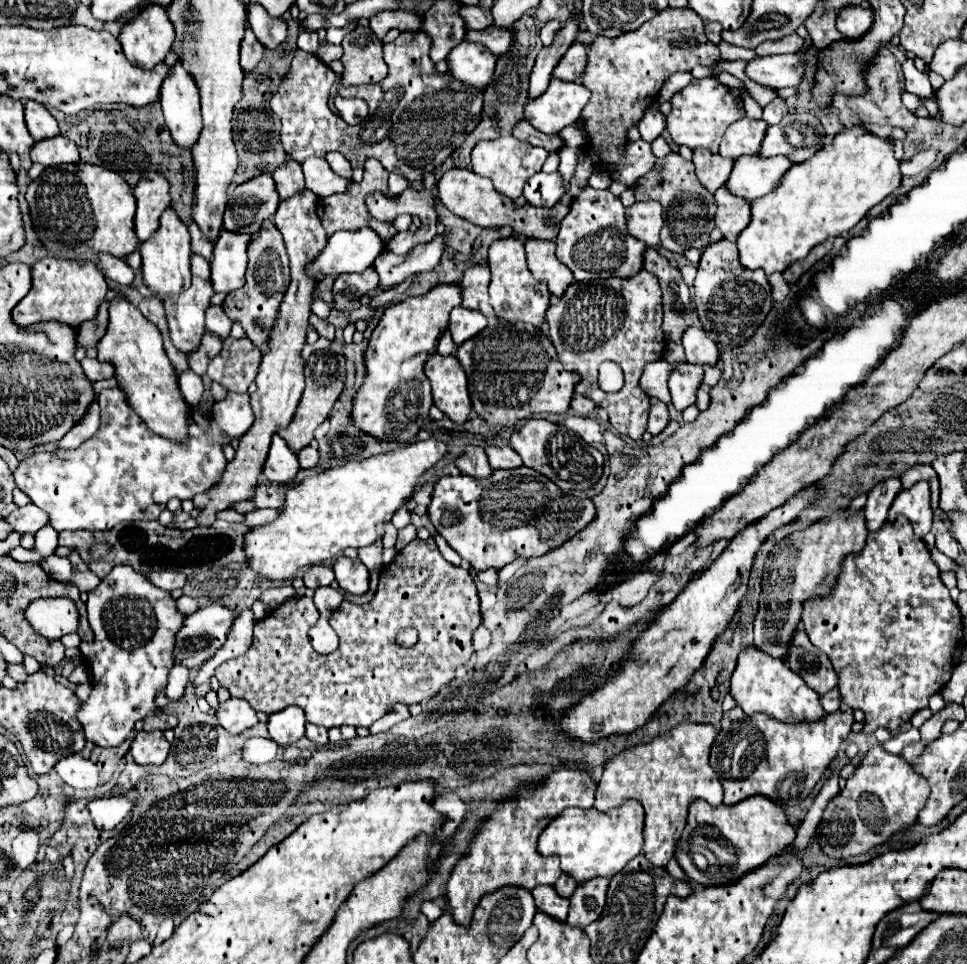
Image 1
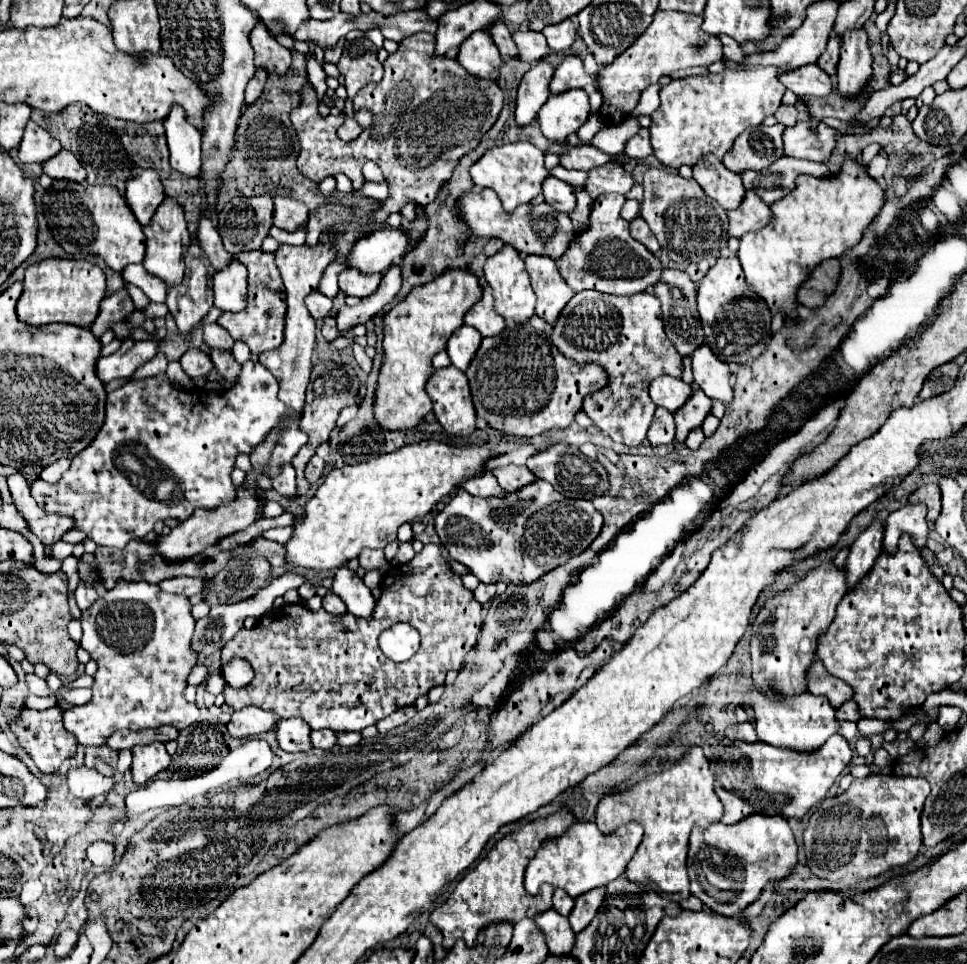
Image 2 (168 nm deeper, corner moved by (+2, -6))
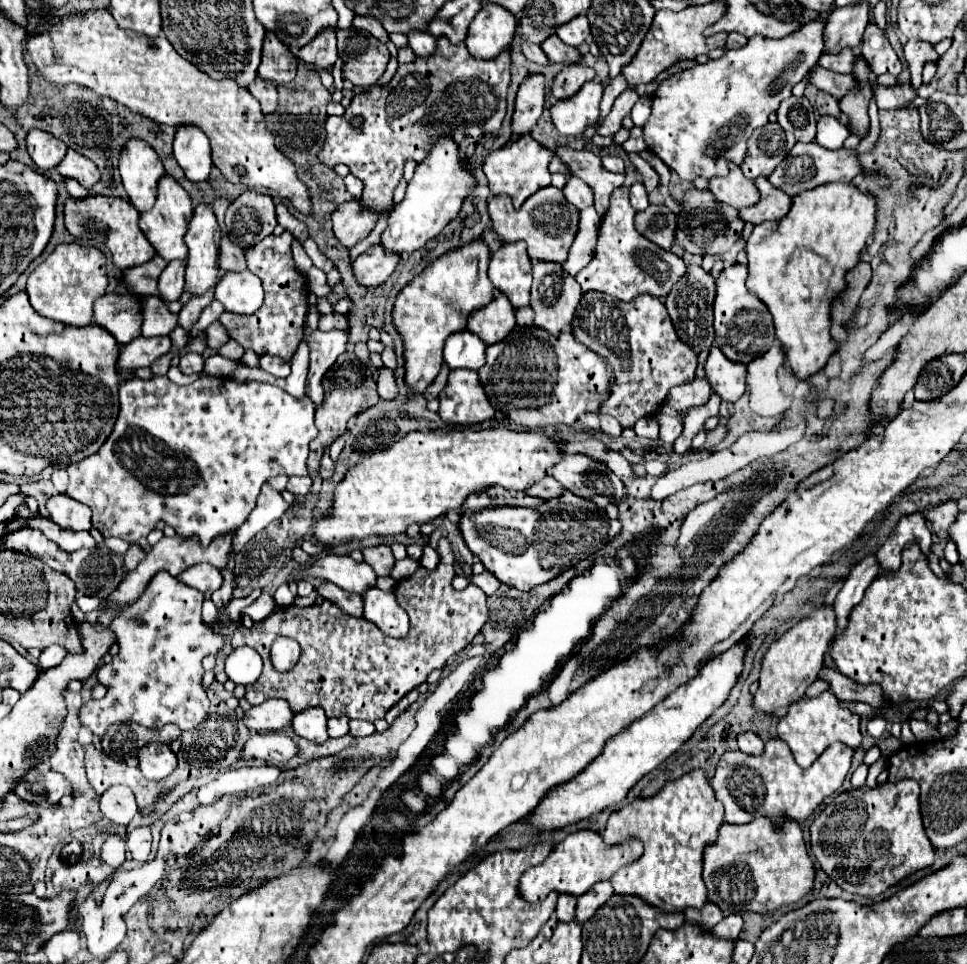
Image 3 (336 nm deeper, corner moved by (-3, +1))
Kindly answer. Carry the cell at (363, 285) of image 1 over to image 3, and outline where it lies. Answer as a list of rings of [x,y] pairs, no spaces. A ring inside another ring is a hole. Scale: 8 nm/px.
[[[375,245],[353,261],[353,277],[363,287],[379,287],[395,271],[397,261],[397,255],[387,255],[381,245]]]

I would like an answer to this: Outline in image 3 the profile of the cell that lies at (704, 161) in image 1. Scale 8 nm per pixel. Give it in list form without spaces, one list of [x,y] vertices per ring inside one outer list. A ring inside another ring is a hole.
[[[731,165],[727,177],[711,177],[709,191],[717,197],[717,201],[723,201],[735,209],[751,207],[759,201],[755,183],[741,173],[739,165]]]

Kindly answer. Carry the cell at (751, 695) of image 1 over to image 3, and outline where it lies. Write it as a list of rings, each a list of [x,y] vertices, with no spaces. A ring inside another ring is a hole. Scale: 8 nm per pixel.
[[[823,691],[817,697],[803,697],[801,701],[795,701],[795,705],[789,707],[787,715],[779,719],[777,737],[783,739],[791,747],[795,761],[799,765],[809,767],[835,741],[843,741],[849,747],[857,749],[859,743],[861,743],[859,717],[853,715],[849,709],[841,707],[839,699],[833,693]]]

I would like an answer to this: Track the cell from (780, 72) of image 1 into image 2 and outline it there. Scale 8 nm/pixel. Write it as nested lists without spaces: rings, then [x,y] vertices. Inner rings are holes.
[[[816,64],[786,72],[786,76],[782,76],[782,84],[796,96],[828,96],[832,92],[830,76],[826,76],[826,72],[822,72]]]

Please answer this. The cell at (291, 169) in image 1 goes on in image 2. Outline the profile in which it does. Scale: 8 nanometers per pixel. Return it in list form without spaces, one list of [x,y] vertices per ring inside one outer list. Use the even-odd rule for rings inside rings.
[[[282,196],[274,198],[274,226],[294,232],[300,228],[306,228],[308,224],[308,212],[304,204],[298,204],[296,200],[286,200]]]

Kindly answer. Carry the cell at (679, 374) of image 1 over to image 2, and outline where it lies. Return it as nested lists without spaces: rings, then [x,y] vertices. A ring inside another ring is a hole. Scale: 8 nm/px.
[[[694,390],[694,396],[688,400],[688,404],[684,404],[678,412],[674,412],[676,442],[682,444],[690,430],[700,428],[710,410],[712,410],[712,400],[706,394],[702,394],[702,390]]]

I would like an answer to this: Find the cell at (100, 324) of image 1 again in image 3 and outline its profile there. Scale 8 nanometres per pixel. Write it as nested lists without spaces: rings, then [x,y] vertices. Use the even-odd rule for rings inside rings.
[[[155,255],[151,261],[123,271],[121,285],[127,291],[133,291],[139,297],[143,297],[143,295],[159,295],[157,293],[157,279],[159,279],[161,271],[165,269],[165,265],[167,265],[167,261],[163,261],[161,257]]]

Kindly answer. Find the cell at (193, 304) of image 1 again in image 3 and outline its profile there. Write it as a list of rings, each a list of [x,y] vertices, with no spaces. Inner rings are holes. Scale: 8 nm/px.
[[[199,205],[189,223],[185,243],[189,247],[185,267],[185,291],[199,297],[213,289],[219,281],[219,245],[217,245],[217,219],[213,211]]]

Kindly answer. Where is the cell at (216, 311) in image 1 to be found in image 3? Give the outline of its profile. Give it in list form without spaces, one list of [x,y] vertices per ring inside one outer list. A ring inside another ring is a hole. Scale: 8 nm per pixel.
[[[231,339],[231,341],[227,341],[227,345],[221,345],[219,347],[219,355],[221,357],[229,357],[229,359],[241,359],[243,351],[245,349],[235,339]]]

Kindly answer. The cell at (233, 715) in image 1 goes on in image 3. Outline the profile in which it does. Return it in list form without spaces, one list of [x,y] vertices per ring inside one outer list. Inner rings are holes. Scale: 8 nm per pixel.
[[[267,699],[261,705],[245,711],[243,723],[253,731],[277,731],[291,725],[293,711],[289,709],[285,699]]]

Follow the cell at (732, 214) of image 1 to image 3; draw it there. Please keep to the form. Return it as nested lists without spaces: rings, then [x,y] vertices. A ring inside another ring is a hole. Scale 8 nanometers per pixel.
[[[767,177],[755,179],[755,185],[757,185],[757,189],[761,193],[761,199],[759,199],[759,203],[739,211],[739,215],[741,215],[741,219],[745,223],[759,225],[763,221],[777,221],[783,215],[787,215],[787,211],[791,207],[791,197],[787,193],[783,193],[777,187],[773,187],[767,181]]]

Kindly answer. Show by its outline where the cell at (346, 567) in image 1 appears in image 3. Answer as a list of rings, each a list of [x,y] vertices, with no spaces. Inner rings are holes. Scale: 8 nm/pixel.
[[[377,587],[367,589],[367,593],[361,595],[365,613],[363,617],[373,621],[385,635],[403,639],[409,633],[409,617],[403,609],[399,609],[399,603],[395,601],[393,593],[385,593]]]

